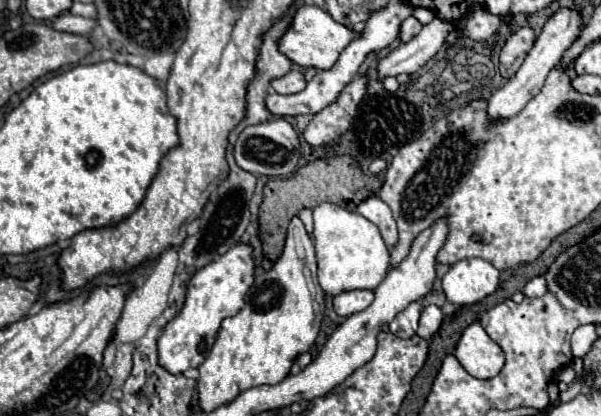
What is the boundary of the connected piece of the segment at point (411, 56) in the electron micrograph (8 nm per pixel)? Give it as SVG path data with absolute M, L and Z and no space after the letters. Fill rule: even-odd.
M434 18L430 24L422 28L418 36L414 36L414 40L410 40L410 44L400 44L400 48L392 50L386 58L380 60L378 64L380 78L398 76L402 72L406 74L418 72L442 48L446 32L450 32L450 24Z

